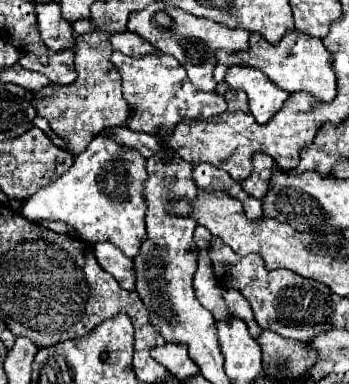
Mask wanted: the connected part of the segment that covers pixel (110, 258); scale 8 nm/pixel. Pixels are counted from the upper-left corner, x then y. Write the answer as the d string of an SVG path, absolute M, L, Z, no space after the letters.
M98 242L94 246L94 256L96 256L98 264L106 272L110 272L124 290L134 290L136 274L132 272L132 260L126 258L118 246L114 246L110 242Z

